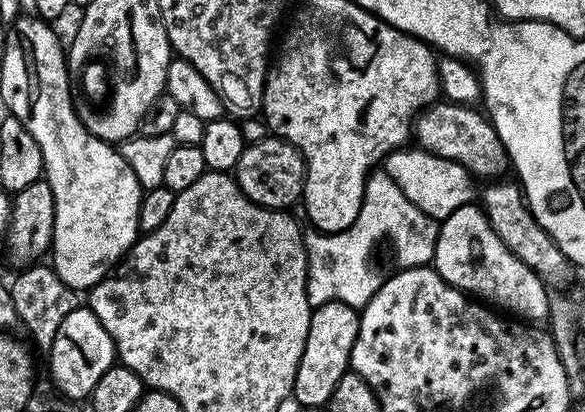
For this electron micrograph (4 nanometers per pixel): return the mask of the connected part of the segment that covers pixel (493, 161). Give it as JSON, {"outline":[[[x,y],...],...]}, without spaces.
{"outline":[[[438,101],[425,108],[415,120],[415,143],[422,151],[449,158],[466,168],[469,174],[484,181],[493,181],[510,170],[509,155],[499,133],[478,108],[464,103]]]}

